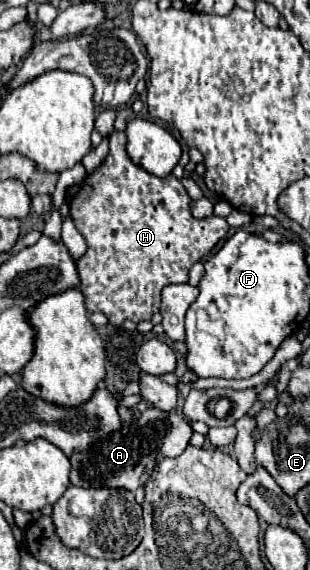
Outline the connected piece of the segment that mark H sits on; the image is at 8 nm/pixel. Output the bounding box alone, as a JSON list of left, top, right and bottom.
[71,132,229,326]

